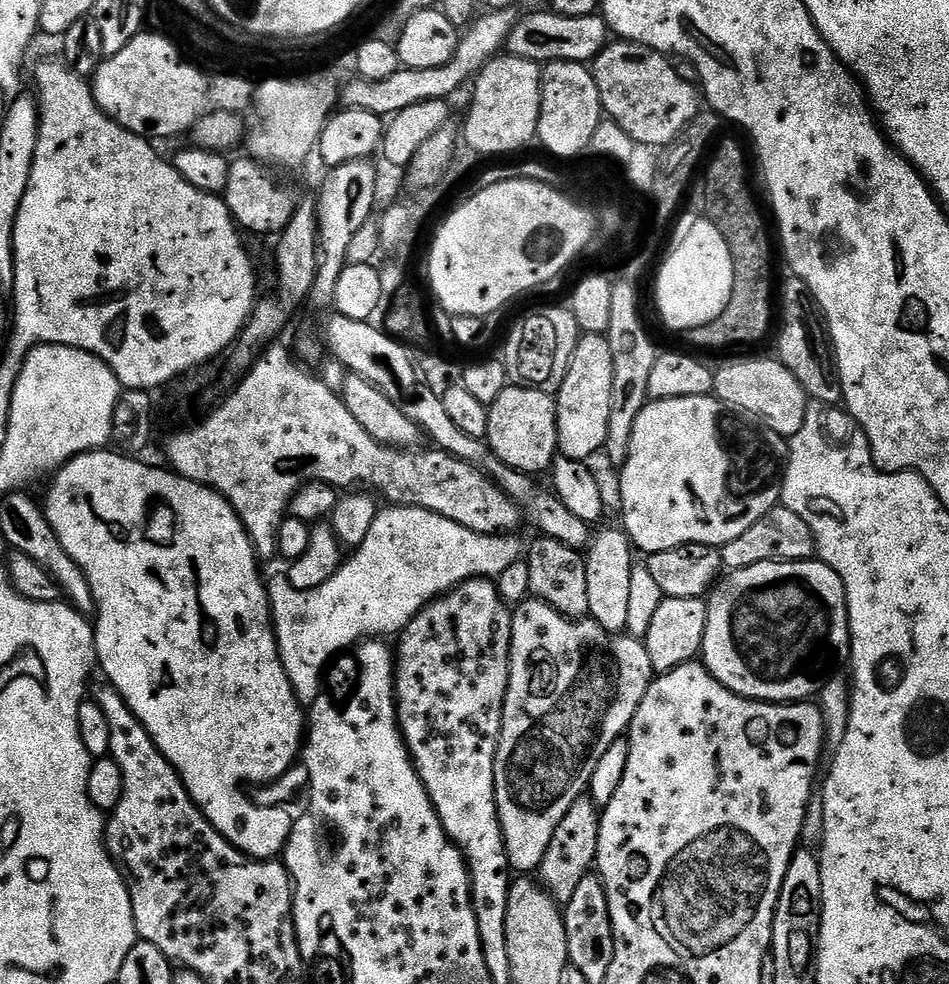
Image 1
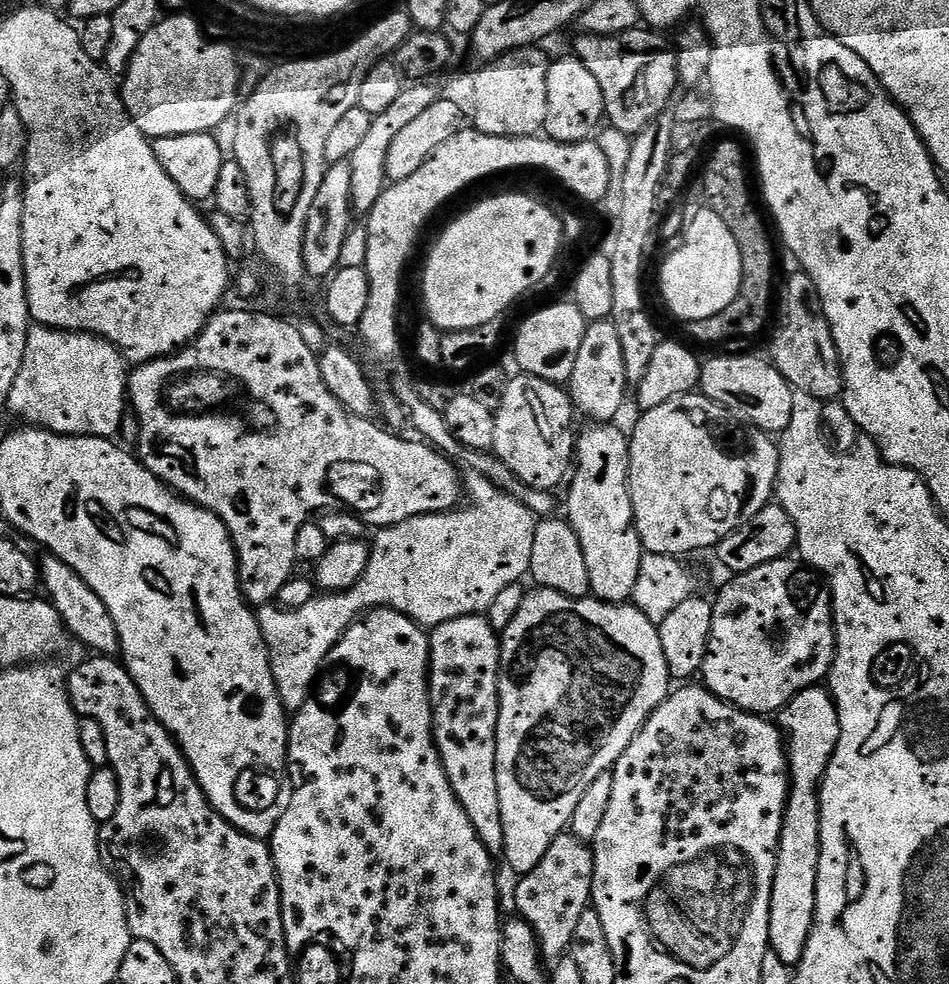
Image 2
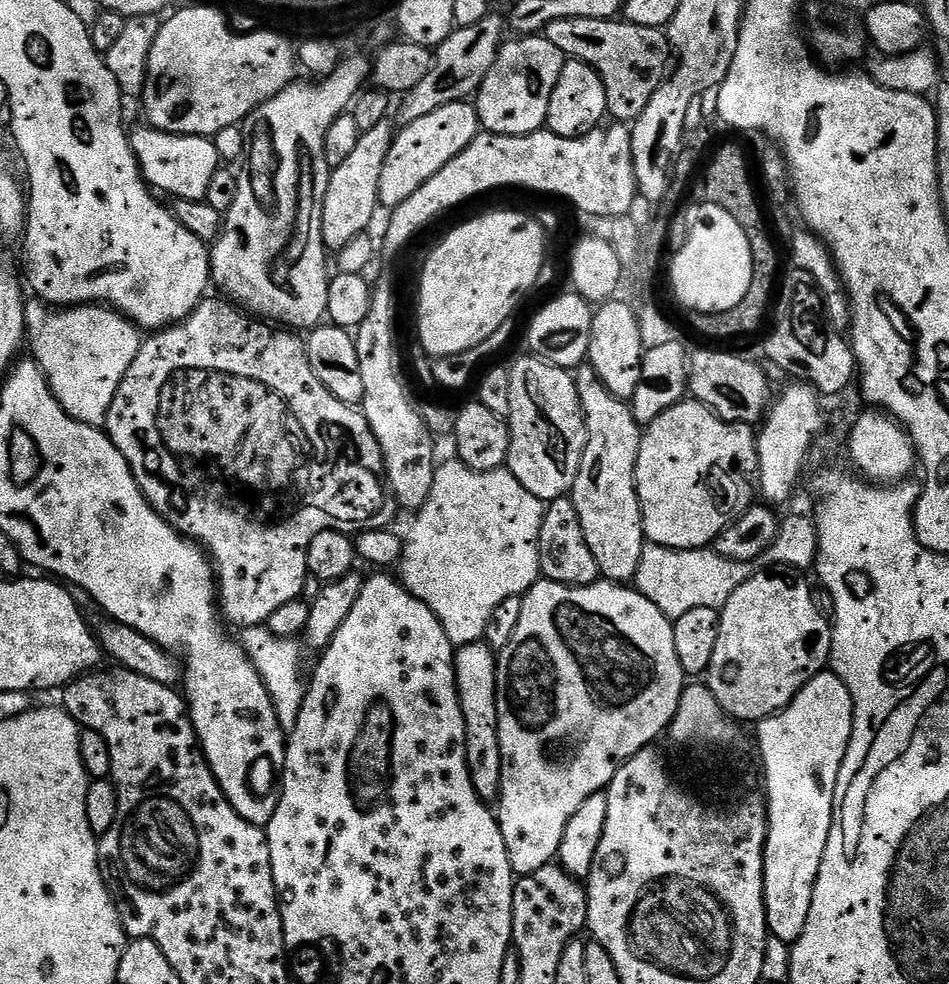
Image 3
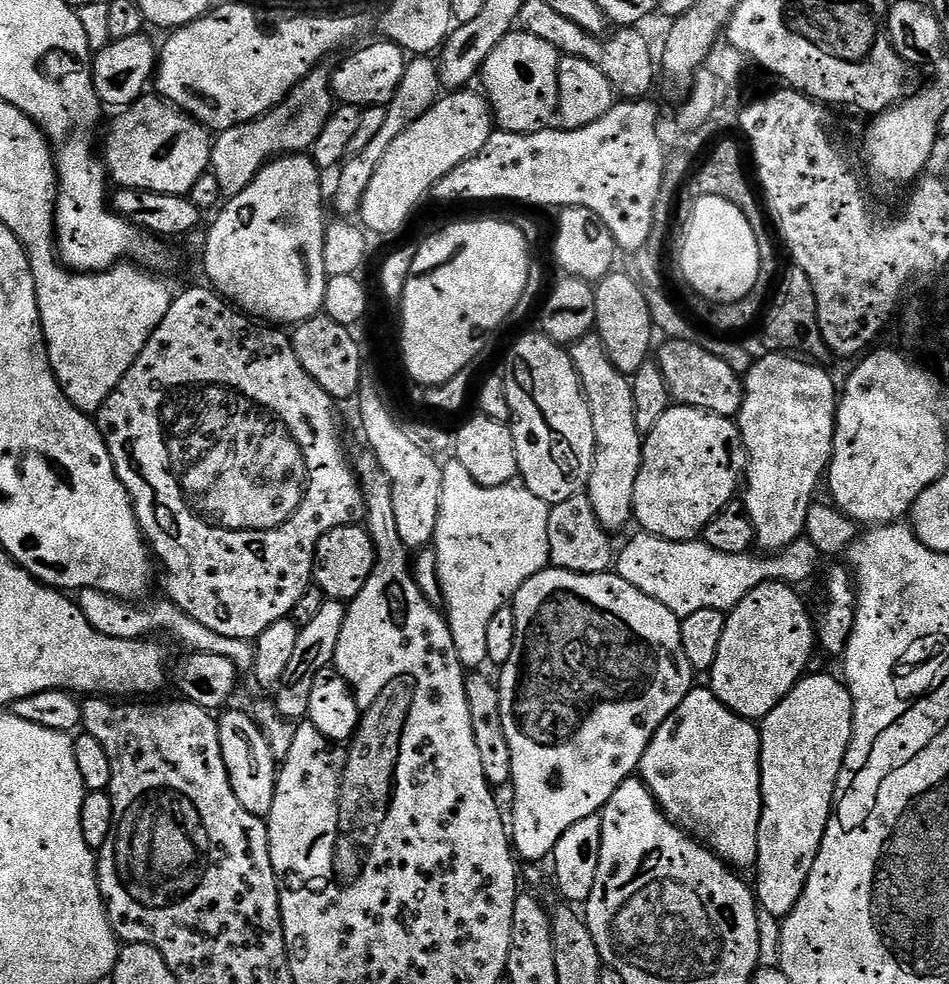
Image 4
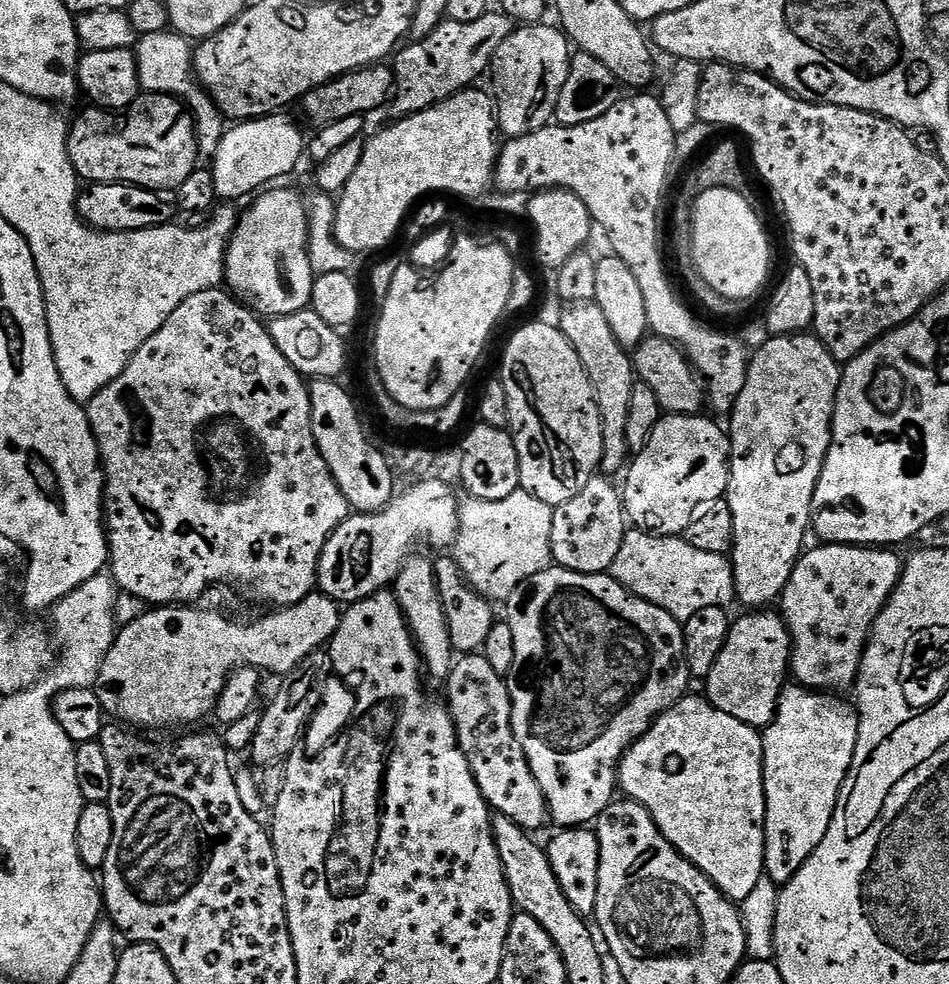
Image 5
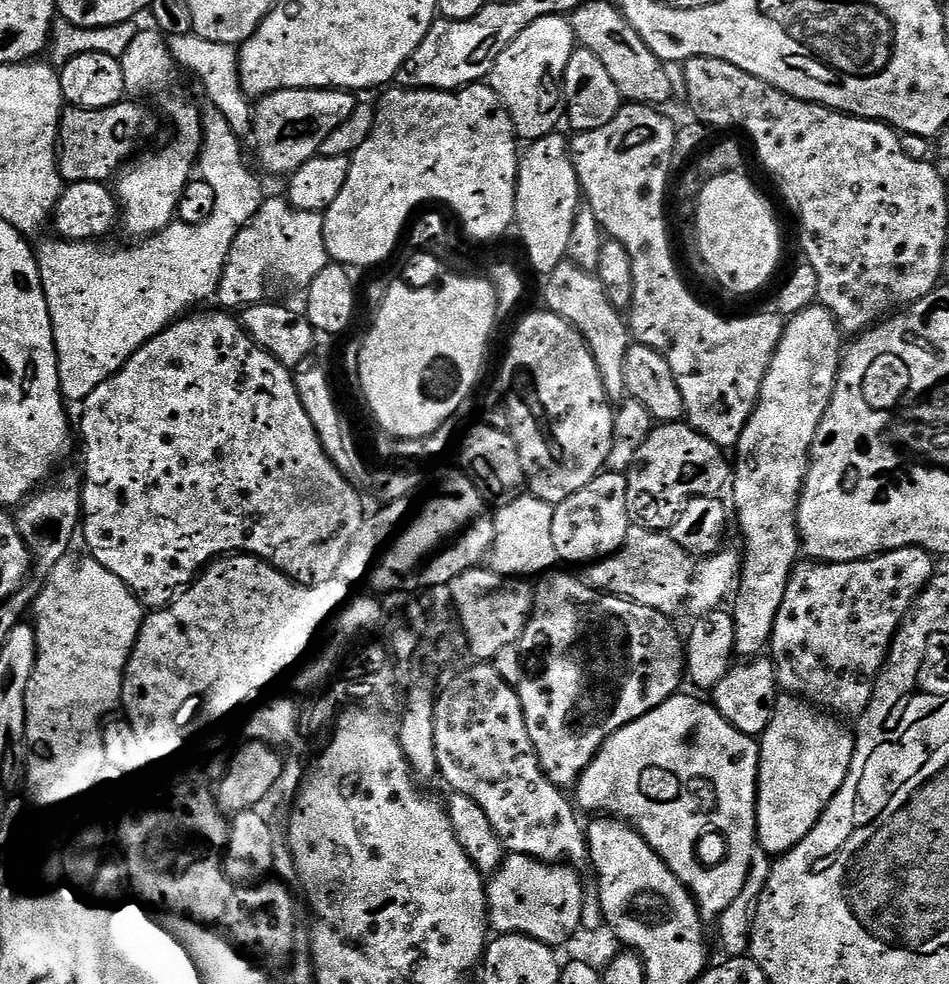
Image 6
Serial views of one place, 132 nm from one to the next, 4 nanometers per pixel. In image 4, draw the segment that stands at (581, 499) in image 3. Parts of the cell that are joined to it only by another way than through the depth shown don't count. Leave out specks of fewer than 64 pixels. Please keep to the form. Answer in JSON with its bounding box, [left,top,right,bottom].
[567,334,644,534]

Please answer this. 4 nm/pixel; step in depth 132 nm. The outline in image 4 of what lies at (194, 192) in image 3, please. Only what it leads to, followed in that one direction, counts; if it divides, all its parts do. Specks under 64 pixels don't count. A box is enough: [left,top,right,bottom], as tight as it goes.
[102,94,214,196]

